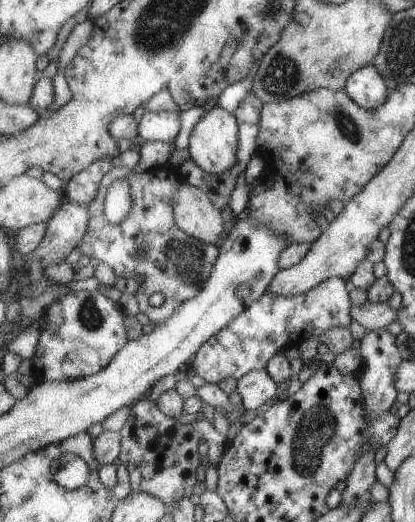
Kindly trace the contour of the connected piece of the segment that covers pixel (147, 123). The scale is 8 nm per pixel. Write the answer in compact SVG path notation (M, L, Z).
M145 111L140 121L140 135L145 141L172 143L181 131L180 111L149 112Z

